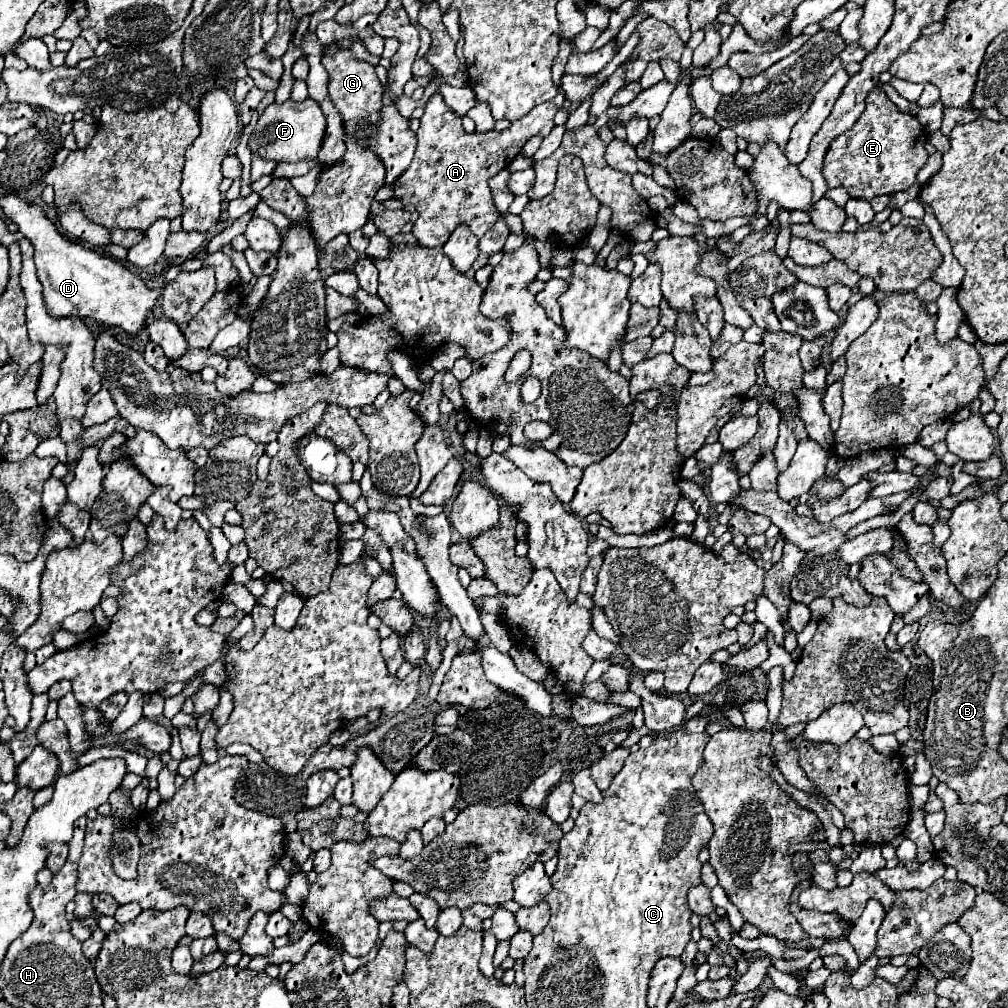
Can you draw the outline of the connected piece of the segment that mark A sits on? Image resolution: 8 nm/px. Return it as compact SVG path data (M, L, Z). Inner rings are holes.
M560 91L554 99L536 105L528 115L514 121L504 131L492 129L486 133L466 133L460 117L448 109L440 93L434 93L424 107L424 115L416 131L418 145L412 165L392 183L392 197L414 203L418 211L418 219L412 225L412 233L418 243L424 247L440 247L448 241L456 225L468 225L476 237L482 237L498 219L488 179L506 169L532 135L544 137L550 133L554 127L554 115L562 107L562 101L564 93Z

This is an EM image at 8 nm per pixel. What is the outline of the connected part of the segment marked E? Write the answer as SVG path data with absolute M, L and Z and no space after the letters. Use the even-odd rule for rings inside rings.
M874 87L866 97L866 109L856 125L830 143L824 155L822 175L828 187L846 187L850 197L856 199L870 201L876 195L894 195L918 183L916 175L930 157L924 145L926 133L918 119L910 113L902 113L884 91Z

